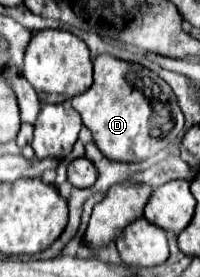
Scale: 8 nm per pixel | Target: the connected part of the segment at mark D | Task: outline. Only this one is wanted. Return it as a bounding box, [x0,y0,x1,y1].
[72,55,162,161]

